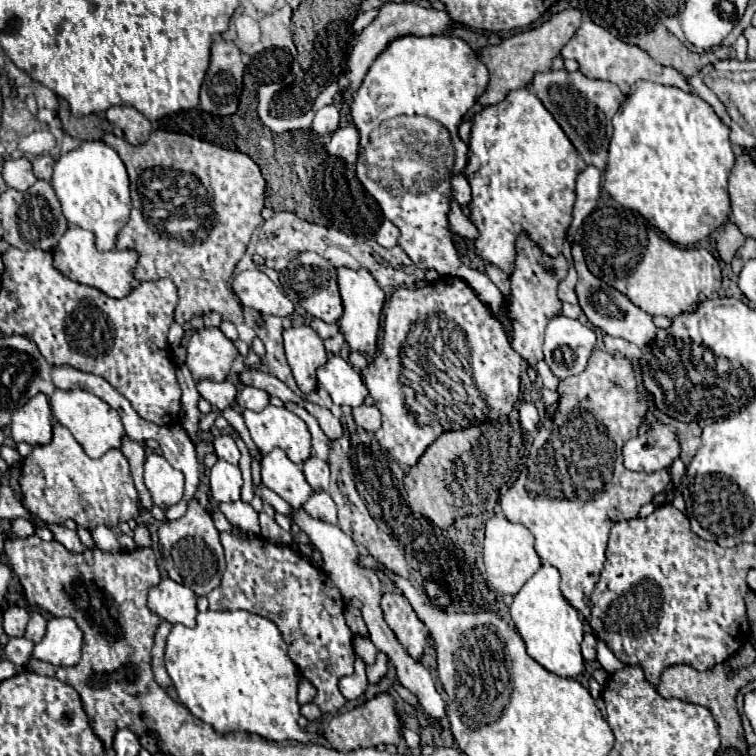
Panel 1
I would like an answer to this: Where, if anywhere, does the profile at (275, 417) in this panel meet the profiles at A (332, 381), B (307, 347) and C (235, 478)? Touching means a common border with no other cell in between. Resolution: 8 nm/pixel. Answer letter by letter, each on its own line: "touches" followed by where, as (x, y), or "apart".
A: apart
B: apart
C: apart

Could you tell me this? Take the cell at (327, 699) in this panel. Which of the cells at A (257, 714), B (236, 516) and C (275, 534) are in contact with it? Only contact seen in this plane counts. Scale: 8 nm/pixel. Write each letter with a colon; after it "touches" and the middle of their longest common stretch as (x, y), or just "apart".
A: touches (275, 626)
B: touches (247, 534)
C: touches (275, 542)

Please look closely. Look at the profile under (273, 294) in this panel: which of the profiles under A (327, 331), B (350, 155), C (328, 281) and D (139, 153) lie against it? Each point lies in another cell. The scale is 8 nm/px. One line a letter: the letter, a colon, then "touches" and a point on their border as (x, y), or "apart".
A: apart
B: apart
C: touches (286, 296)
D: touches (234, 292)

